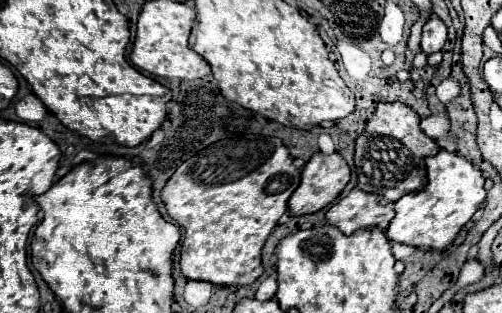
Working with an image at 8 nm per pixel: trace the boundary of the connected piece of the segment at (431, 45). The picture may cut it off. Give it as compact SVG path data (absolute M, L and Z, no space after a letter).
M433 17L423 25L423 35L421 35L421 49L425 55L431 55L435 51L441 51L447 39L447 27L441 19Z

